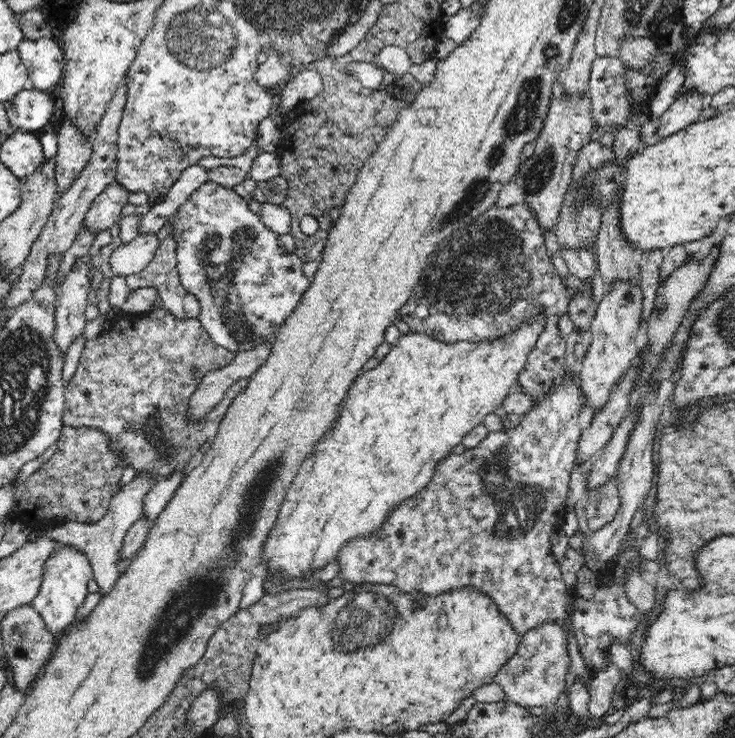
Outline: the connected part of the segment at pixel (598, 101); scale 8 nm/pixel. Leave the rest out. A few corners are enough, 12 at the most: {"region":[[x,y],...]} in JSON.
{"region":[[597,57],[589,80],[596,128],[630,126],[626,68]]}

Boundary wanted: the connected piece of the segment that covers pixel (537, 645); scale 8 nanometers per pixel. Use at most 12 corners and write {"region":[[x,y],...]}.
{"region":[[564,624],[525,632],[493,676],[506,700],[545,708],[565,692]]}

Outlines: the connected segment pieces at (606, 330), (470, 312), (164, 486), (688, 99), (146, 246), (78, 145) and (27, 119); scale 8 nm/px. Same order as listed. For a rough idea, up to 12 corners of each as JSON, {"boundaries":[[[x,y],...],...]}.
{"boundaries":[[[642,288],[597,304],[578,380],[595,413],[639,352]],[[528,201],[492,205],[427,258],[399,319],[444,341],[548,322],[517,382],[564,372],[572,291]],[[184,471],[160,480],[144,500],[143,517],[151,523],[164,511],[184,480]],[[703,96],[675,100],[656,121],[667,137],[694,124]],[[156,233],[138,235],[109,258],[113,274],[126,278],[152,262]],[[75,128],[57,132],[57,198],[80,177],[92,154]],[[30,86],[5,103],[11,128],[46,129],[51,93]]]}

